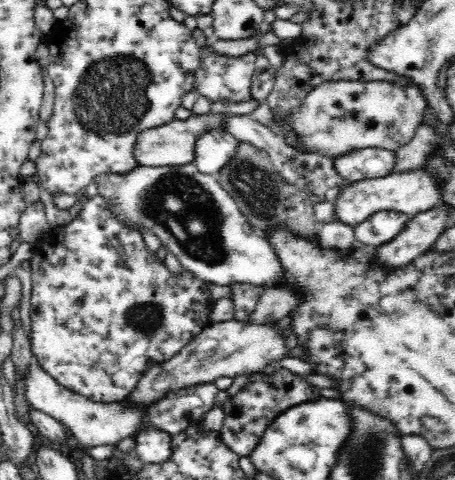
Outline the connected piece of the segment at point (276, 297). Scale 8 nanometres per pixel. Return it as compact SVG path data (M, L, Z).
M288 288L266 289L258 298L256 308L250 314L250 321L254 323L277 322L289 311L297 307L297 300Z

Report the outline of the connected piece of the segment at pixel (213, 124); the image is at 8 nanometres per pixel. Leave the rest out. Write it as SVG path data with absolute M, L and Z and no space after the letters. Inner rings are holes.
M223 114L188 117L186 120L174 120L154 129L140 132L134 155L138 164L142 166L182 166L194 162L196 140L200 134L214 130L223 130Z

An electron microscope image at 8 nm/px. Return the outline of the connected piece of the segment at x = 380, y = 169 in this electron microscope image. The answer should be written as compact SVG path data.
M380 148L350 150L339 158L332 158L333 169L348 182L383 177L391 174L393 151Z

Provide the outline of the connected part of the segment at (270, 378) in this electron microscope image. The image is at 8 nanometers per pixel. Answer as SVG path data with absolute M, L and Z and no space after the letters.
M277 366L277 371L266 373L260 371L246 377L245 384L234 397L229 397L223 404L225 414L221 441L223 441L235 454L250 456L258 442L264 436L264 430L283 410L300 403L320 398L320 389L312 385L306 377L296 374L287 368Z

